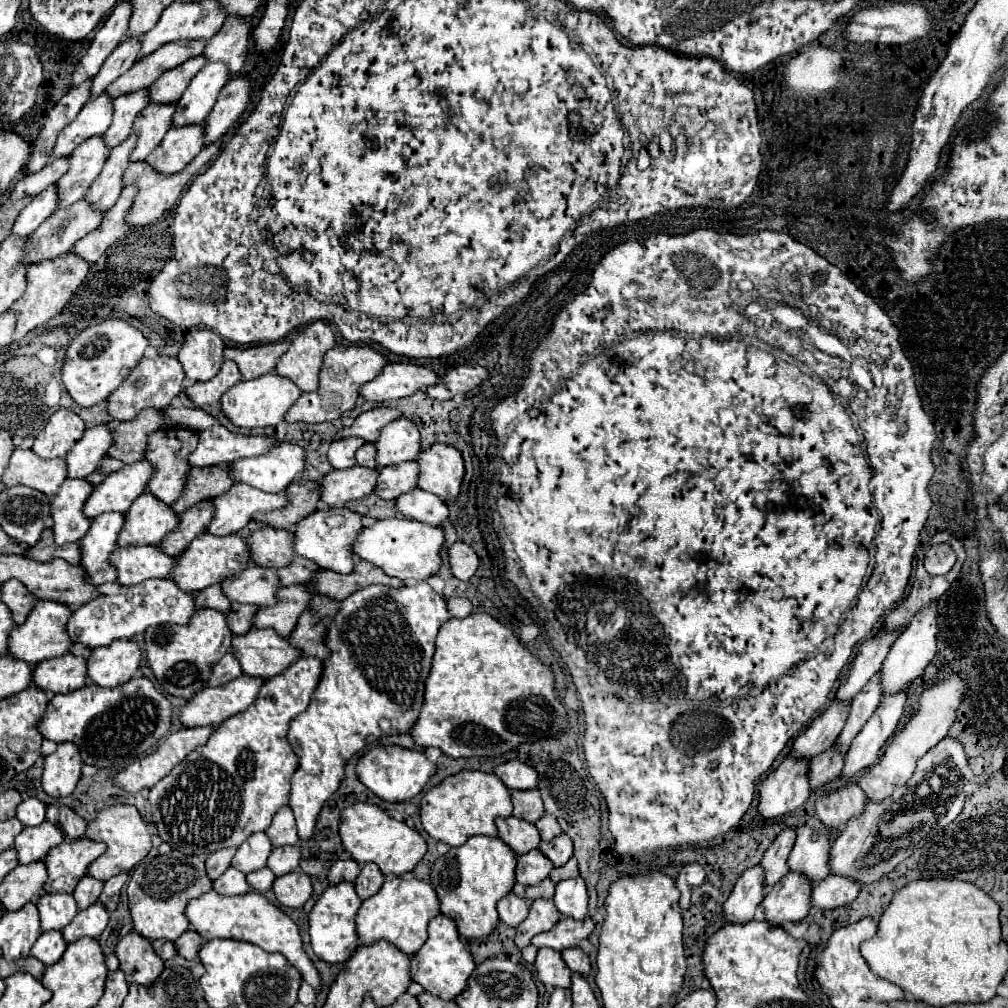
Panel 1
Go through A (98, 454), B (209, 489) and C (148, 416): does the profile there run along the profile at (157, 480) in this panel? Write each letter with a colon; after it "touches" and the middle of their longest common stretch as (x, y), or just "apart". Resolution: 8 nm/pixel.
A: apart
B: touches (183, 487)
C: touches (147, 439)

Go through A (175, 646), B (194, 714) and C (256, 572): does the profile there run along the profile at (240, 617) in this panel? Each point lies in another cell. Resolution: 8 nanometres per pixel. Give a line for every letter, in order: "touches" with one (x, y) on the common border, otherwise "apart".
A: touches (227, 625)
B: apart
C: touches (246, 603)

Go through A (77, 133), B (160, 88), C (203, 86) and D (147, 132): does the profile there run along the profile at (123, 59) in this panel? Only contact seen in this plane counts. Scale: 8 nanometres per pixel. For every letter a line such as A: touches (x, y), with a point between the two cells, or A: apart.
A: touches (97, 96)
B: apart
C: apart
D: apart

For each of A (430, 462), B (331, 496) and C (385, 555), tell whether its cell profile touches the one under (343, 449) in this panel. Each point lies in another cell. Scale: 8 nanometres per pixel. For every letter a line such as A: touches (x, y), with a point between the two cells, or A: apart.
A: apart
B: touches (344, 468)
C: apart

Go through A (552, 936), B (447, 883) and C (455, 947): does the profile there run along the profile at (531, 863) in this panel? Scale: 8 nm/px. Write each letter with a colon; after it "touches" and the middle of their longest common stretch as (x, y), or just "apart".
A: apart
B: touches (515, 868)
C: apart

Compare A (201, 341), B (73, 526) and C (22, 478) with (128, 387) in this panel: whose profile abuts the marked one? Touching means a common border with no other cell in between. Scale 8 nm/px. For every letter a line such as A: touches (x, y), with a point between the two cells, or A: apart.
A: touches (181, 365)
B: apart
C: apart

